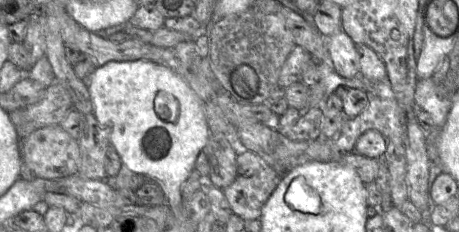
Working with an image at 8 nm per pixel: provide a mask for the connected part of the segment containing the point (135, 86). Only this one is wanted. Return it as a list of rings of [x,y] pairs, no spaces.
[[[146,59],[109,61],[95,68],[89,75],[88,90],[93,114],[98,123],[107,129],[110,143],[122,164],[157,182],[166,197],[166,205],[171,210],[179,210],[182,204],[182,185],[194,169],[196,159],[210,137],[204,106],[196,93],[170,68]]]

